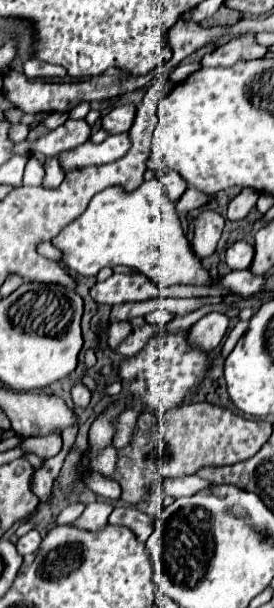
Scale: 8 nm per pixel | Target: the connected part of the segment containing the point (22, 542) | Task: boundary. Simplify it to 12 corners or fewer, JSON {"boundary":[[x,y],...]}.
{"boundary":[[36,529],[18,539],[18,553],[30,555],[42,541]]}

